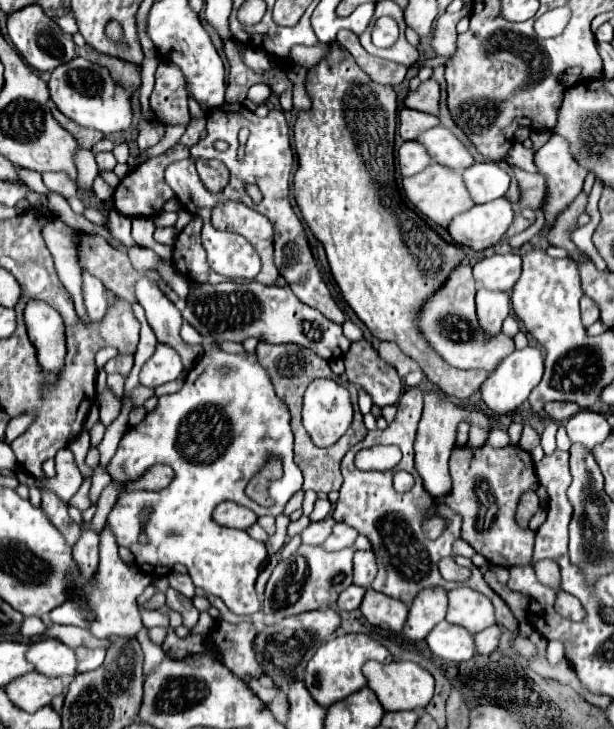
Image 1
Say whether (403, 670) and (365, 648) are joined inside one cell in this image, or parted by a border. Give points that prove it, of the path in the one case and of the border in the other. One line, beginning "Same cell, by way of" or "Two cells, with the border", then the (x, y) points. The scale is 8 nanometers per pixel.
Two cells, with the border (367, 686), (367, 679), (366, 677), (364, 677), (362, 667), (368, 661), (371, 660), (379, 661), (383, 664), (391, 663), (393, 660)

